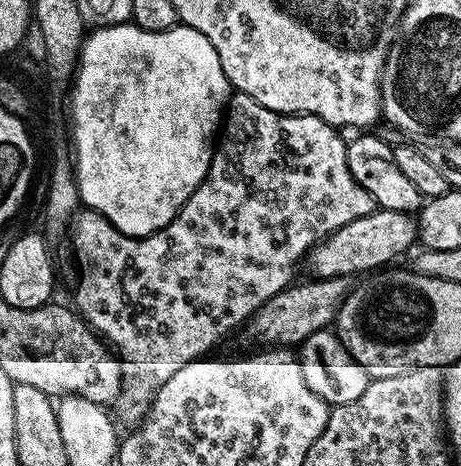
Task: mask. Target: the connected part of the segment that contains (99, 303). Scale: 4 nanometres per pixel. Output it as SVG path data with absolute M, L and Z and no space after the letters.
M236 93L228 100L226 114L222 120L222 130L219 132L218 142L212 152L210 169L202 185L198 185L190 201L182 205L182 209L172 218L170 225L166 225L153 235L147 235L141 239L129 239L127 235L114 229L114 225L110 225L110 221L106 221L106 217L102 217L97 211L77 210L70 224L72 255L76 258L77 271L76 292L73 293L71 302L74 304L76 314L85 320L101 339L111 344L121 362L120 395L114 404L115 418L121 424L122 422L132 423L128 425L139 424L148 414L154 392L163 383L170 381L170 377L174 377L174 373L178 373L178 369L182 369L184 363L192 363L198 358L207 356L211 352L208 350L223 335L230 334L235 327L236 330L243 328L255 311L266 301L270 301L270 297L274 297L274 293L291 287L297 278L296 266L299 263L301 266L302 260L320 240L342 229L342 225L350 225L350 221L358 221L358 217L366 217L372 211L377 210L376 202L370 197L370 193L366 193L366 189L362 189L362 185L358 185L358 181L354 181L350 173L350 165L346 161L348 143L340 135L343 134L337 128L331 127L316 115L283 115L258 105L248 95Z

